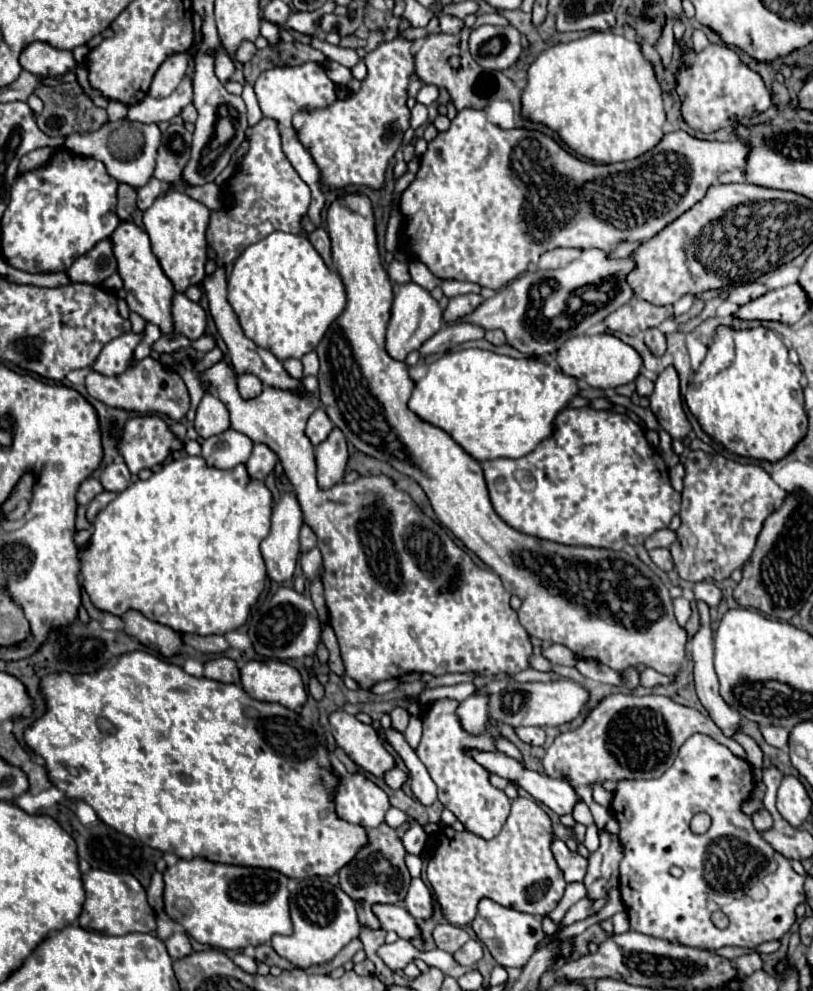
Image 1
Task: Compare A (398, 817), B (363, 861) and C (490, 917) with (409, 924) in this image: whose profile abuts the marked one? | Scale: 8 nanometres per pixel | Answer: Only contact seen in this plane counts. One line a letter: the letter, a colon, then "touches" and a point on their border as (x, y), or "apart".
A: apart
B: touches (382, 903)
C: apart

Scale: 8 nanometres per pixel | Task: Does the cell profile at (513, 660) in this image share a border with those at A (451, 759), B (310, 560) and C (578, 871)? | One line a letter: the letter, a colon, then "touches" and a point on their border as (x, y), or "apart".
A: apart
B: touches (321, 554)
C: apart

